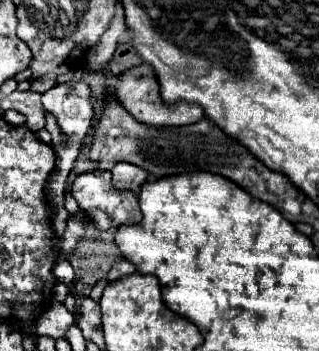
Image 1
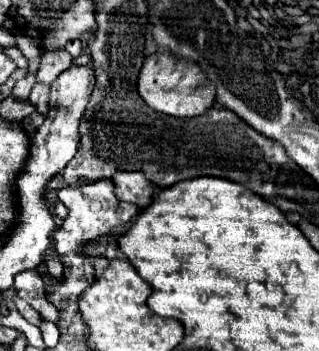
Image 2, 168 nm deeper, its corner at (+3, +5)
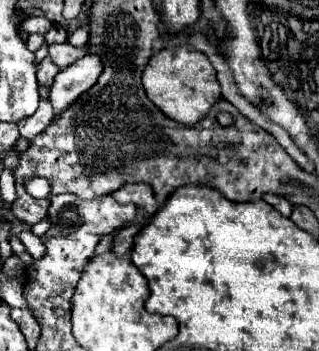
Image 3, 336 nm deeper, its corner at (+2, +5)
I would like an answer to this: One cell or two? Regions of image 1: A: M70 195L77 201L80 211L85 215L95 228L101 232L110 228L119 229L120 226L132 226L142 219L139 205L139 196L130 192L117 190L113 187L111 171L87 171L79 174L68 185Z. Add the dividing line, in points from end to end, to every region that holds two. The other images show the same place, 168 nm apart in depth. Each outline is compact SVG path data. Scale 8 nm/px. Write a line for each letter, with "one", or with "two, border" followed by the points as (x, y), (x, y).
A: one

